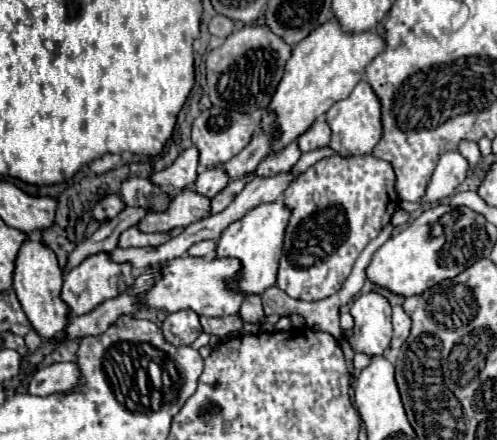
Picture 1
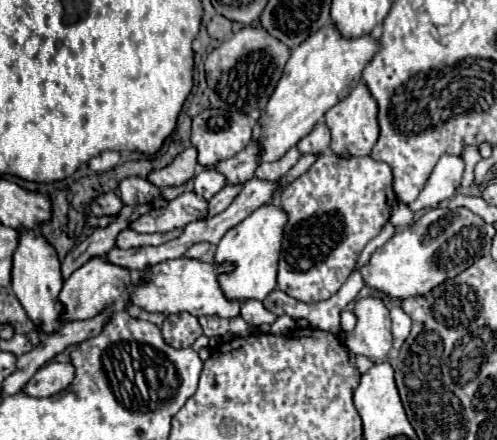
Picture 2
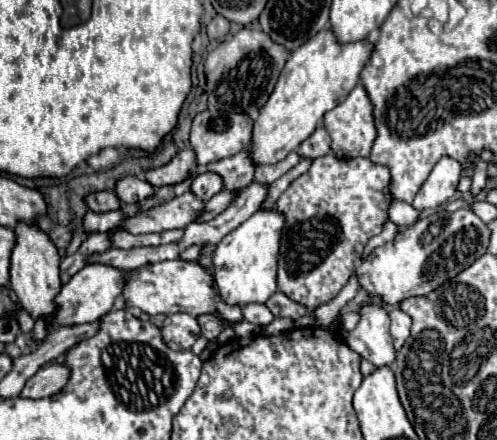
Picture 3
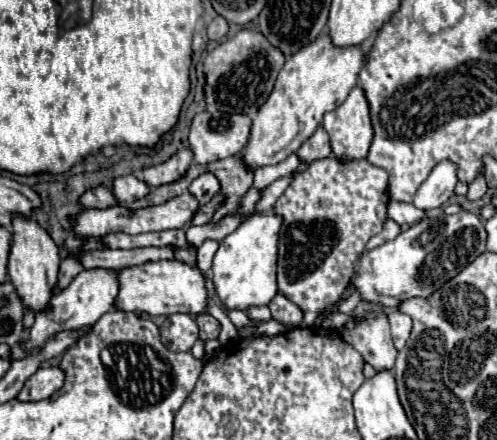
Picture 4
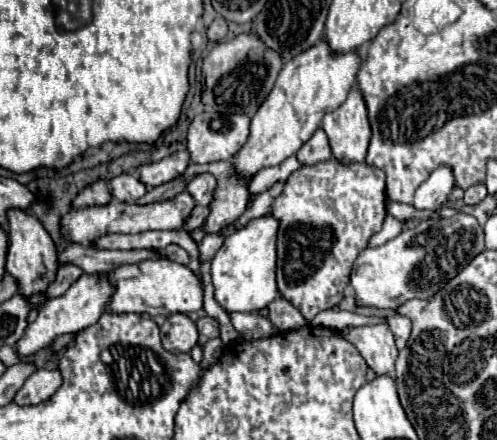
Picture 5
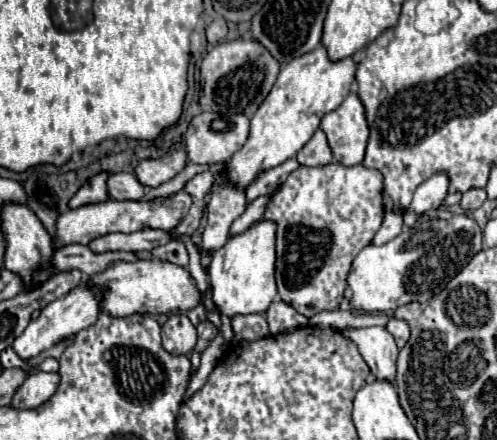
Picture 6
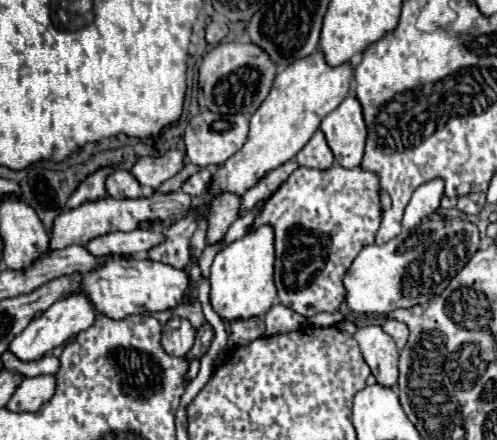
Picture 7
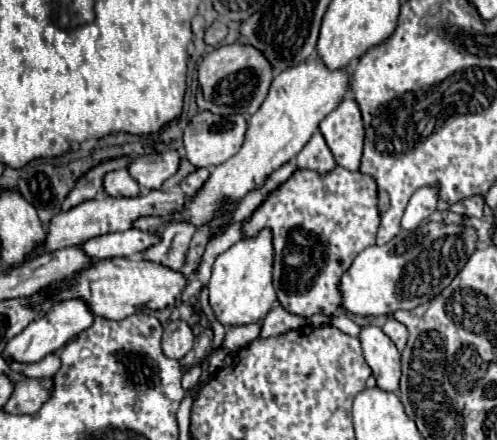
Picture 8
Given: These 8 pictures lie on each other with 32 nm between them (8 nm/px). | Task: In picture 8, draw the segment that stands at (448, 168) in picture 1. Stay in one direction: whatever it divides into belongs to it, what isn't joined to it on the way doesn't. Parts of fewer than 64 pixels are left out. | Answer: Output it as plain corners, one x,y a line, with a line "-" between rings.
432,184
432,186
422,186
414,192
414,196
410,198
406,212
402,216
402,228
404,230
412,230
418,228
422,220
426,220
432,212
436,212
436,204
438,204
438,192
440,186

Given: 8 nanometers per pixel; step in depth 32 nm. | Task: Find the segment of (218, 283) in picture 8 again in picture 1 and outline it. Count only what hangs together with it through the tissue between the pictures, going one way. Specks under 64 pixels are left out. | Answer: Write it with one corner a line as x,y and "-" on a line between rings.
264,202
250,212
246,212
240,220
232,222
224,234
218,240
216,254
220,258
238,258
242,262
240,276
230,282
232,288
238,292
250,296
250,294
262,294
266,288
276,284
276,272
278,272
278,260
282,256
284,246
284,232
290,220
290,208
282,202

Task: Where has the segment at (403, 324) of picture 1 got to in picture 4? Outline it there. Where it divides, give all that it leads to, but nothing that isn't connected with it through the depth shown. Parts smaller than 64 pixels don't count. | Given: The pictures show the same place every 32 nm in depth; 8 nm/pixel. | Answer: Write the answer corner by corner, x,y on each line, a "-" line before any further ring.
392,310
390,312
390,326
392,326
392,338
394,338
394,346
396,346
396,350
400,350
404,344
406,344
406,340
408,340
408,336
410,336
410,328
412,328
412,320
410,320
410,316
406,316
406,314
402,314
400,310

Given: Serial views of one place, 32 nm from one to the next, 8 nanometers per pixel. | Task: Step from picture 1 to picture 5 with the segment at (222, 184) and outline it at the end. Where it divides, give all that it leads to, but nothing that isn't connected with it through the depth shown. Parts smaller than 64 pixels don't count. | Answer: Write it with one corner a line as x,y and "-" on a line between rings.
204,172
204,174
198,174
190,184
188,184
188,192
194,196
194,200
198,204
210,204
212,196
214,196
214,190
216,190
216,178
210,174
210,172

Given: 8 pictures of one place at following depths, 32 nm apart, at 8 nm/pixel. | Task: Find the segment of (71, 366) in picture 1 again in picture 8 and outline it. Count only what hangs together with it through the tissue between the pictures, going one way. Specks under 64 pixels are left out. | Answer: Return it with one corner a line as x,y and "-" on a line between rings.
26,378
16,384
4,410
10,414
36,414
50,398
52,388
52,378

